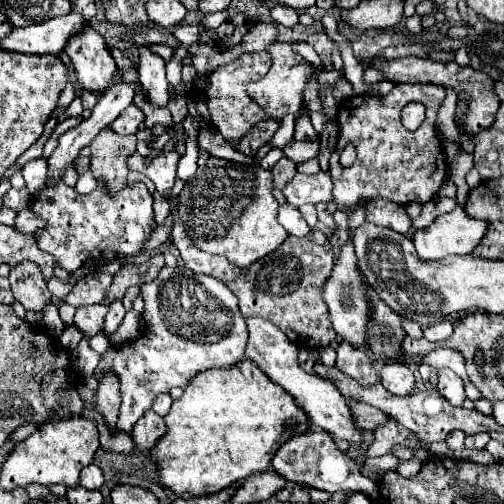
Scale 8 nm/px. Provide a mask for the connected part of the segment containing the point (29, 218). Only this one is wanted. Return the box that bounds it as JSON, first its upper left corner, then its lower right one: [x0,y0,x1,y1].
[14,208,44,234]

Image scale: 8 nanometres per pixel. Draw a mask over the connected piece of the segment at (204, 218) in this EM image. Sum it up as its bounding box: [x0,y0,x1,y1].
[178,158,288,268]

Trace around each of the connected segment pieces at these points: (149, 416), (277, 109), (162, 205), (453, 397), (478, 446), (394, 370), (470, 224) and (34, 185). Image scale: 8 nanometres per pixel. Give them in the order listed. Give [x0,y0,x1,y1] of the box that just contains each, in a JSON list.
[[132,410,166,452],[248,42,312,122],[152,192,170,224],[436,368,466,406],[466,434,490,450],[380,362,414,396],[412,206,486,260],[22,156,48,196]]

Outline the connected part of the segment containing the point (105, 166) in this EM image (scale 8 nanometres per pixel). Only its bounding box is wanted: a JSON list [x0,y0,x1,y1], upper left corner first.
[90,126,136,192]

